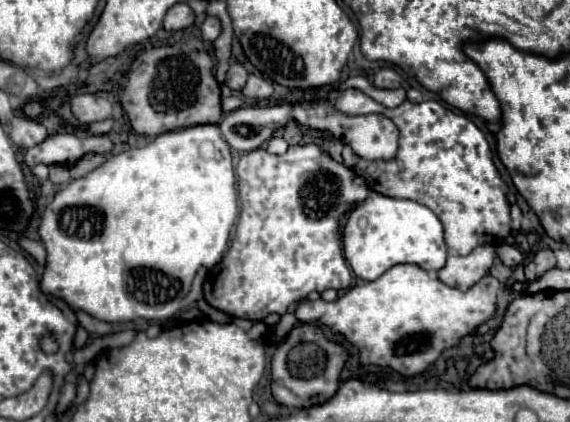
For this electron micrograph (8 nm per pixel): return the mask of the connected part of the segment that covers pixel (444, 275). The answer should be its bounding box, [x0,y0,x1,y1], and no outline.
[437,243,495,291]

